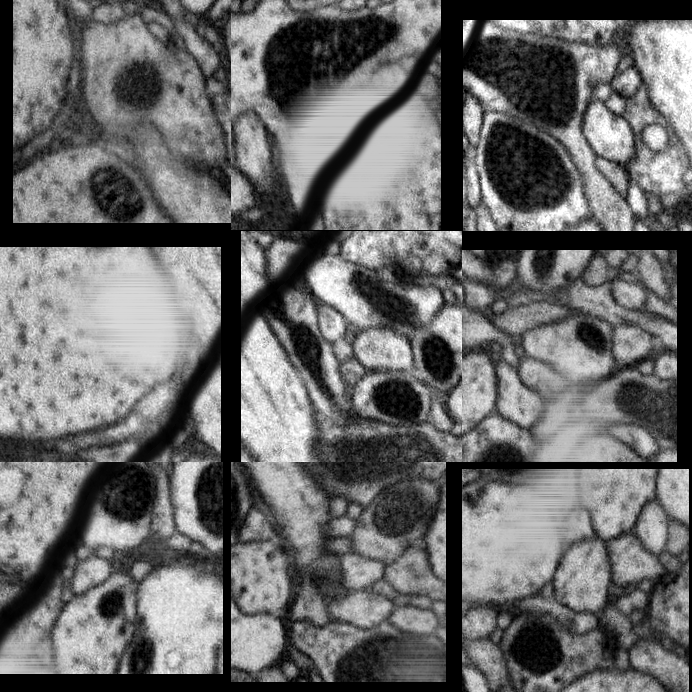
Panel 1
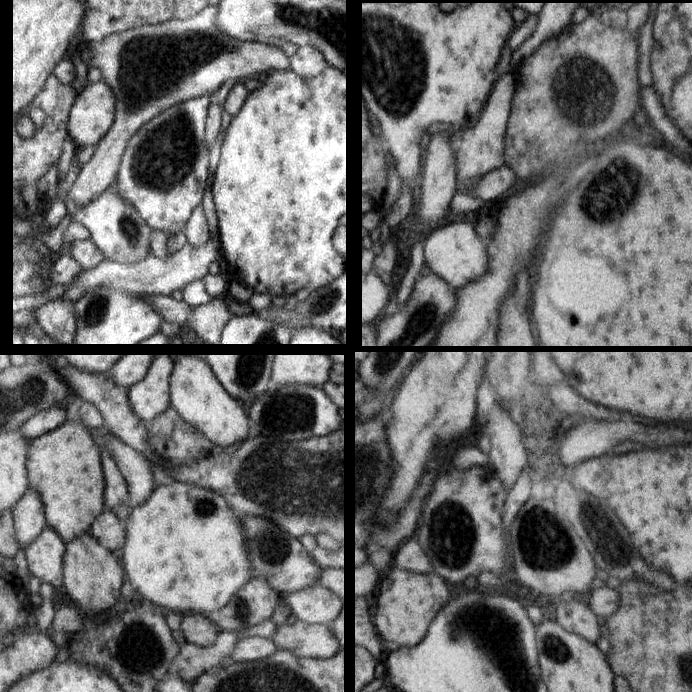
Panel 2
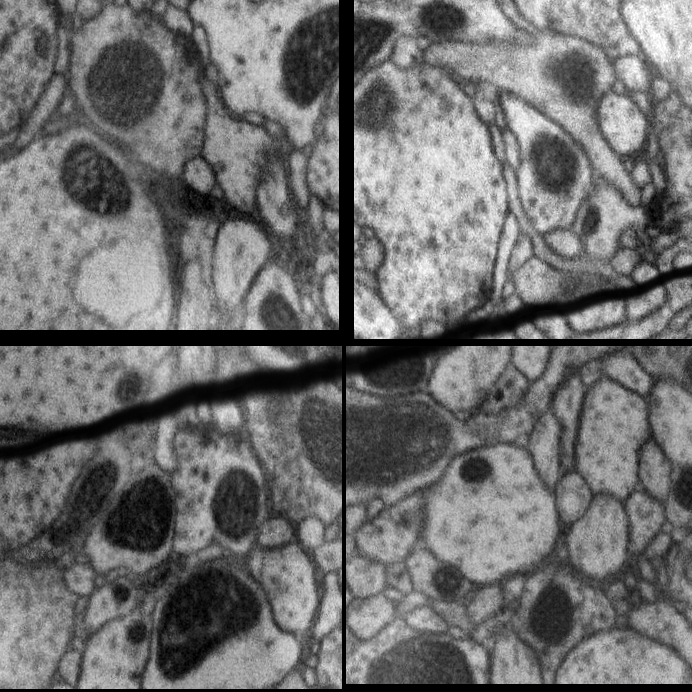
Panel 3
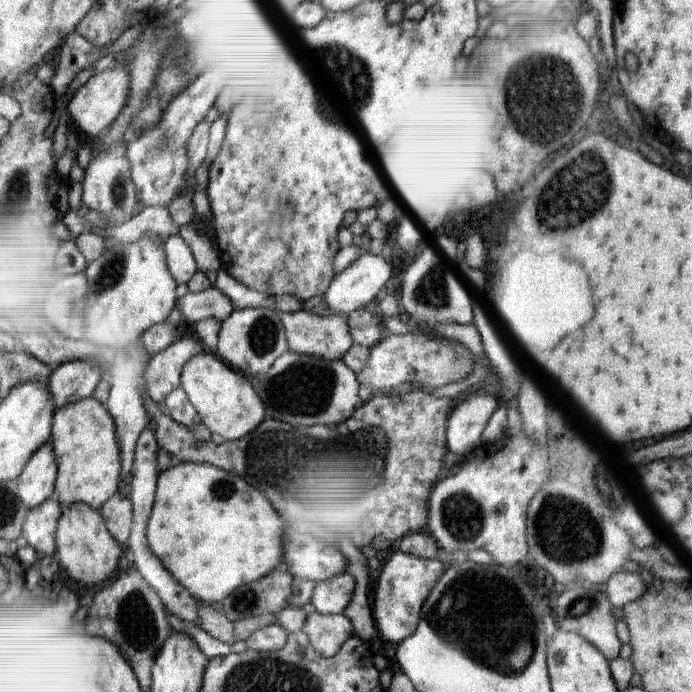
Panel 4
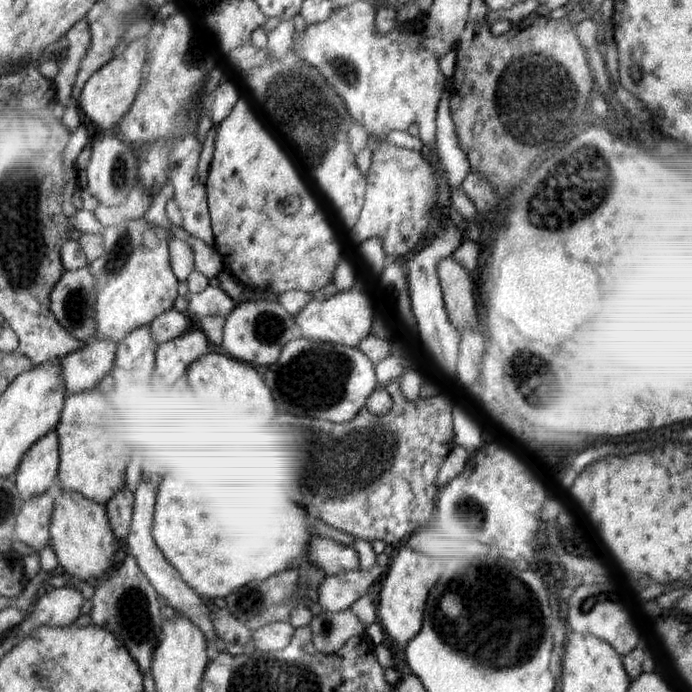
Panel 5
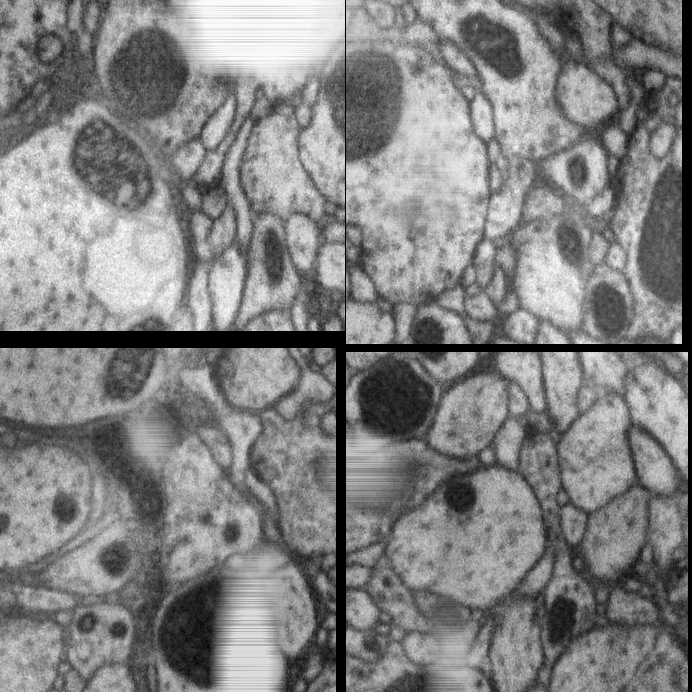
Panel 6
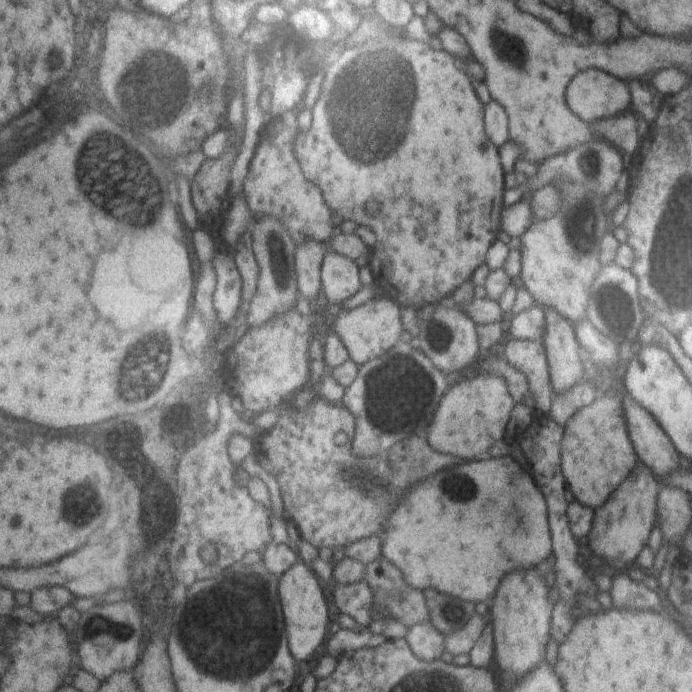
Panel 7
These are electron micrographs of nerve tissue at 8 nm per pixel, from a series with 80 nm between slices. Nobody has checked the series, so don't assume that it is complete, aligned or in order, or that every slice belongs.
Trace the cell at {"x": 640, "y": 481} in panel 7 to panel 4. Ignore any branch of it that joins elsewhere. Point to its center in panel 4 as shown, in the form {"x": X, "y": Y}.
{"x": 86, "y": 551}

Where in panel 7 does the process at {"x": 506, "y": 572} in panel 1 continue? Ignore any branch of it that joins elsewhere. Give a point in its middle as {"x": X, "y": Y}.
{"x": 458, "y": 533}

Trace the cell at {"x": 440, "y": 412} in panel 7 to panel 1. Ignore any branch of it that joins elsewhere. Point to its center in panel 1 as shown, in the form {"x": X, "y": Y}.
{"x": 468, "y": 395}

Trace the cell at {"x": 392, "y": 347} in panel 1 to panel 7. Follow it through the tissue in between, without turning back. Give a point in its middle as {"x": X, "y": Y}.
{"x": 370, "y": 330}

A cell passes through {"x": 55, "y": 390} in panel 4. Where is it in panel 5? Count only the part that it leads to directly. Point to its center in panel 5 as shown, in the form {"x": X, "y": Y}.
{"x": 83, "y": 371}

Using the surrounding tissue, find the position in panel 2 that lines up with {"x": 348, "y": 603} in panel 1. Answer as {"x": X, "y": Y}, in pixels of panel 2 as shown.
{"x": 311, "y": 633}

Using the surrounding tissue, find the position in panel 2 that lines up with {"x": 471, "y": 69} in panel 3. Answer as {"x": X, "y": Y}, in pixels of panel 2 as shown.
{"x": 242, "y": 66}

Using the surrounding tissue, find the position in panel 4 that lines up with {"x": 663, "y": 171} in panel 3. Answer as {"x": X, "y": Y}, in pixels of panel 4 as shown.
{"x": 48, "y": 157}

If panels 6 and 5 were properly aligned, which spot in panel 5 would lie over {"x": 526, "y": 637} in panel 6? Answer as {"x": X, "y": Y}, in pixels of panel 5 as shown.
{"x": 165, "y": 628}

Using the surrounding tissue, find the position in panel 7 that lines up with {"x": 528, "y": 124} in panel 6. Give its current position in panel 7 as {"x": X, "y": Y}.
{"x": 538, "y": 126}

